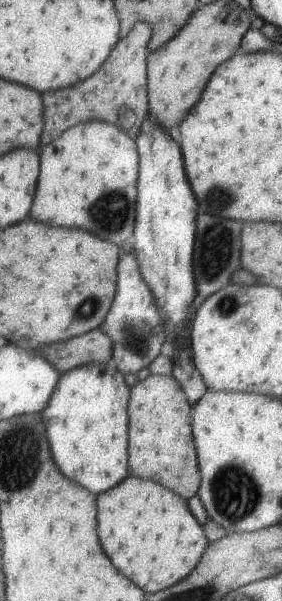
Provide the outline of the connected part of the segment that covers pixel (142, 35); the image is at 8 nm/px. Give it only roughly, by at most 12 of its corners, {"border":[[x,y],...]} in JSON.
{"border":[[136,23],[90,77],[42,93],[40,145],[80,121],[147,116],[147,45]]}

